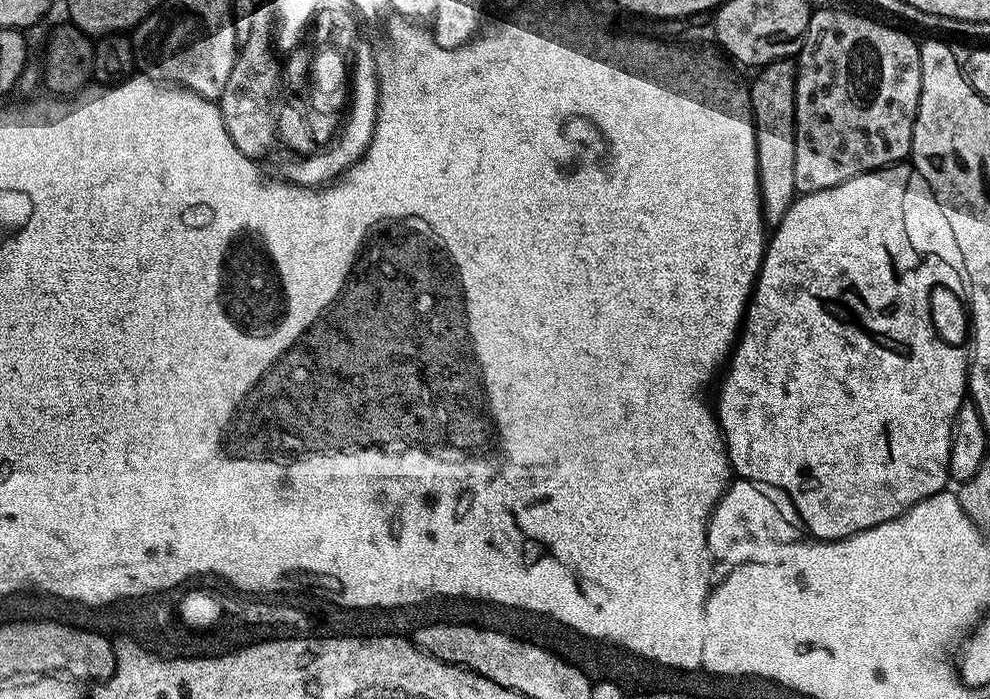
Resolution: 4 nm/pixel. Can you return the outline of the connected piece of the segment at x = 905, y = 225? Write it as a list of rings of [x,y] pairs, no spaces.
[[[901,162],[889,164],[886,168],[877,168],[874,172],[863,172],[846,182],[833,188],[805,192],[797,195],[796,201],[786,210],[782,222],[775,225],[773,234],[767,241],[764,249],[764,261],[752,288],[752,296],[748,299],[748,309],[744,311],[744,322],[739,337],[726,360],[726,371],[723,373],[724,381],[720,384],[720,393],[714,399],[714,411],[720,422],[720,432],[724,436],[724,444],[728,447],[728,462],[731,471],[741,480],[751,480],[753,484],[763,486],[765,489],[784,492],[784,495],[800,503],[796,509],[801,516],[801,525],[805,529],[812,528],[813,537],[816,538],[843,538],[858,534],[861,528],[882,526],[882,522],[890,522],[898,518],[906,510],[913,508],[918,502],[930,498],[934,494],[945,491],[949,483],[948,463],[950,462],[950,446],[952,445],[952,427],[956,421],[958,410],[966,403],[968,391],[968,361],[970,359],[970,304],[971,280],[966,272],[966,262],[962,258],[962,250],[958,250],[958,241],[954,238],[954,230],[950,230],[950,221],[936,201],[936,194],[931,191],[926,178],[913,167],[911,163]]]

